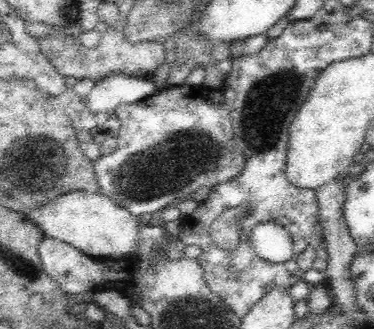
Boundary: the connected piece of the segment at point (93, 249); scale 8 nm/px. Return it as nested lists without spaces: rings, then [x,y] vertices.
[[[73,190],[59,194],[42,206],[25,210],[29,219],[44,232],[44,236],[66,242],[93,258],[121,258],[137,254],[139,222],[127,208],[117,206],[113,198],[99,191]]]

